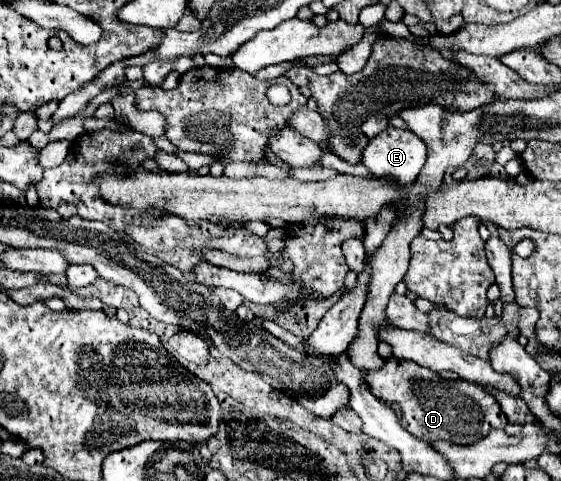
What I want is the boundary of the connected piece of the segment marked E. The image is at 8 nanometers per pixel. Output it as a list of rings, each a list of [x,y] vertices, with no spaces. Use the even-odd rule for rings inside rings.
[[[388,127],[380,135],[376,135],[368,147],[364,149],[362,163],[370,169],[370,173],[378,179],[394,181],[400,185],[408,185],[416,181],[416,175],[426,163],[426,145],[420,137],[416,137],[412,131],[400,131],[396,127]]]

